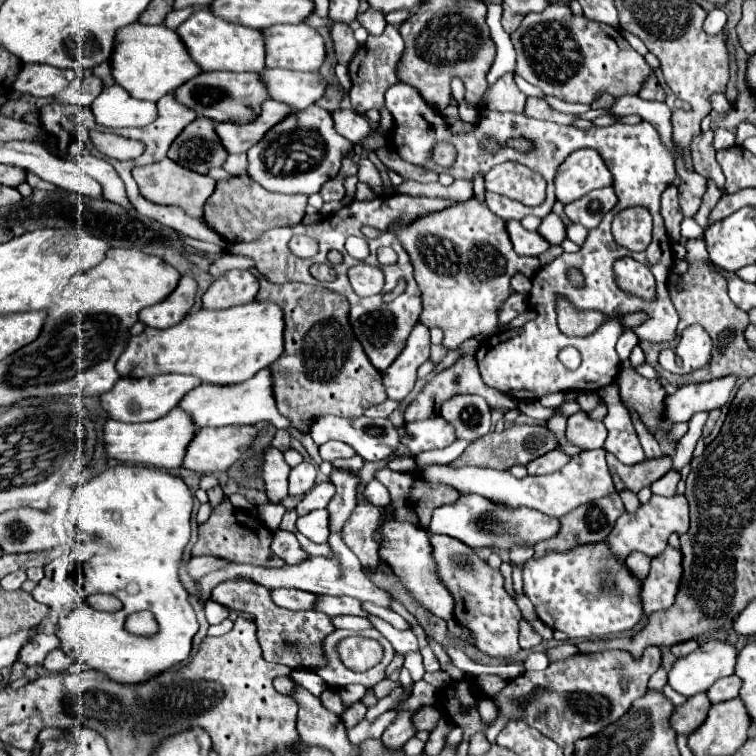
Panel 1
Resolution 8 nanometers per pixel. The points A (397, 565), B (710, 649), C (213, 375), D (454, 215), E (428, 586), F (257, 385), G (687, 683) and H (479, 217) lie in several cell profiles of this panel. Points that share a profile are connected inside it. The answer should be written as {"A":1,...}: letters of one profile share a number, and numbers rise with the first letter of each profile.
{"A":1,"B":2,"C":3,"D":4,"E":1,"F":5,"G":2,"H":4}

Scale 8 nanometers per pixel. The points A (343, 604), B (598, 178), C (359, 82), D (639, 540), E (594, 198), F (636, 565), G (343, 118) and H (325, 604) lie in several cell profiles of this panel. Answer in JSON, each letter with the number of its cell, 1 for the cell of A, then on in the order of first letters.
{"A":1,"B":2,"C":3,"D":4,"E":5,"F":6,"G":7,"H":1}

